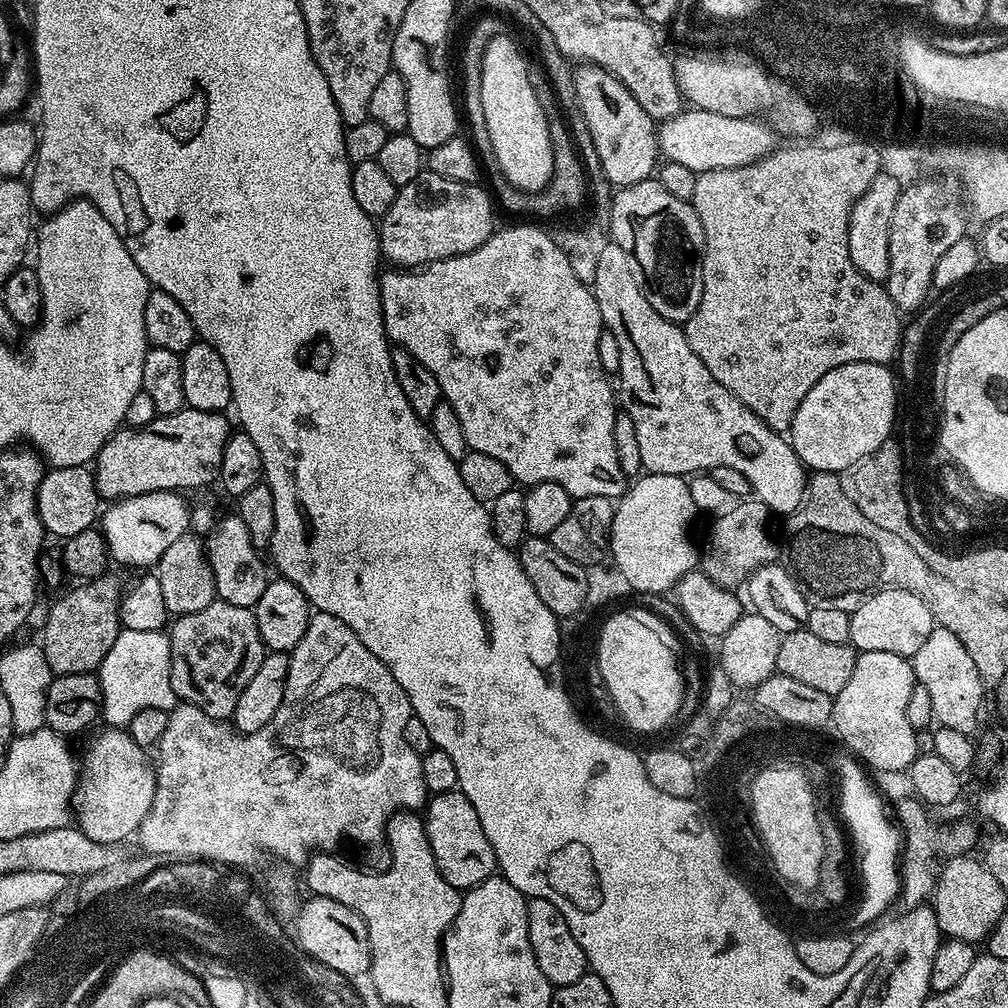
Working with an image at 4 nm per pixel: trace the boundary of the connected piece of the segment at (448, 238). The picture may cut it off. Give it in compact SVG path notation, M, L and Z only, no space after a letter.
M425 170L418 178L414 178L414 182L403 185L397 191L394 206L390 206L390 210L379 221L380 251L383 259L392 263L389 265L415 270L435 260L466 254L491 238L494 231L492 208L494 209L494 200L487 187L454 182L454 178L442 178L442 174Z

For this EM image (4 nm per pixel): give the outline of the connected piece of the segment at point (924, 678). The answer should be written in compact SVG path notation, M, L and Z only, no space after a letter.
M939 626L933 627L930 638L922 642L922 647L911 657L912 670L916 673L916 682L926 686L930 693L930 706L935 723L942 728L958 730L971 737L980 720L980 707L984 704L986 681L978 674L970 650L958 642L958 634Z

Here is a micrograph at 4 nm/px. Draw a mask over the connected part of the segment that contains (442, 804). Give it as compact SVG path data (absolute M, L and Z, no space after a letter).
M459 790L435 793L427 801L423 817L424 829L430 838L430 850L434 850L434 862L450 886L467 890L497 871L490 838L486 838L486 830L482 830L482 822L478 822L478 810L470 806L470 798L466 798Z

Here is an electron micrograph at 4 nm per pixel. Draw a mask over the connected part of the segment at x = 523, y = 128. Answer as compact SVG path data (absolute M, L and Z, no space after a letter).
M496 36L488 44L488 49L483 49L482 55L478 60L478 79L480 82L480 93L482 94L482 114L484 115L484 125L490 134L490 146L492 147L492 155L494 163L500 167L500 171L510 181L514 187L522 192L543 192L547 188L548 183L552 180L552 171L554 170L554 158L552 157L552 130L550 127L549 113L544 113L544 108L540 105L540 96L536 93L536 88L532 85L532 76L528 73L528 60L524 57L524 52L511 40L508 36Z

